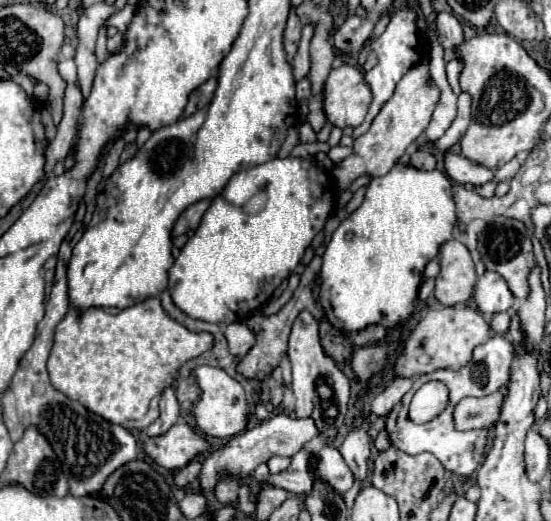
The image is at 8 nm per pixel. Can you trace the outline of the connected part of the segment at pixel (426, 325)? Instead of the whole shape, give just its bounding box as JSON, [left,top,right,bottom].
[393,305,491,379]

